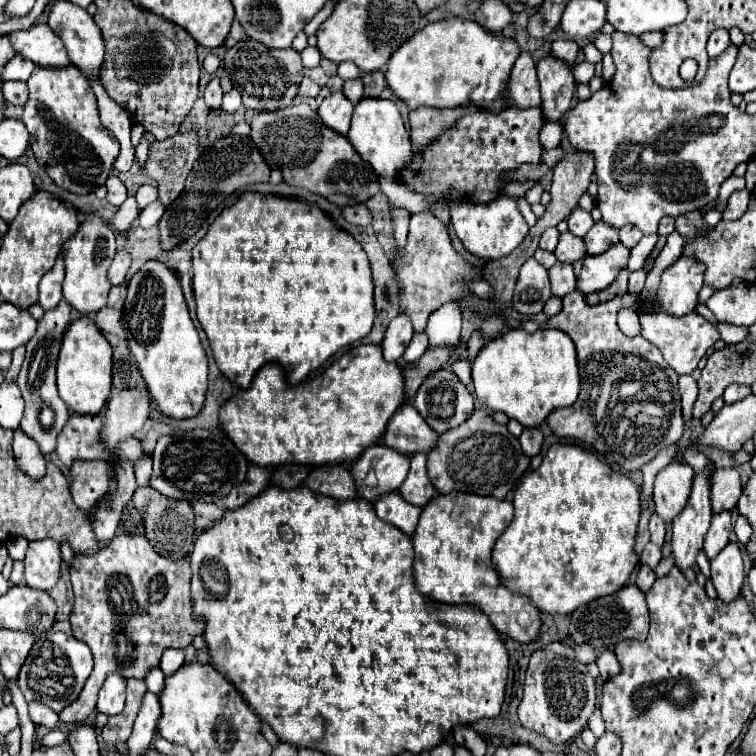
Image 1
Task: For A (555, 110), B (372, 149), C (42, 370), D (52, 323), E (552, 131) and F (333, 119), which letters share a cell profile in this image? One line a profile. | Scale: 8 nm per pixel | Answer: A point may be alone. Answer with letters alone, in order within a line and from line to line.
A
B
C D
E
F

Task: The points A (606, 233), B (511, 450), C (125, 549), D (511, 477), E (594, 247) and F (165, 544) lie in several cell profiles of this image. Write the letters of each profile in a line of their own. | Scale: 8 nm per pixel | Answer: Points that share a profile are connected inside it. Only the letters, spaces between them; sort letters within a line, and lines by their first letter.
A E
B D
C
F

